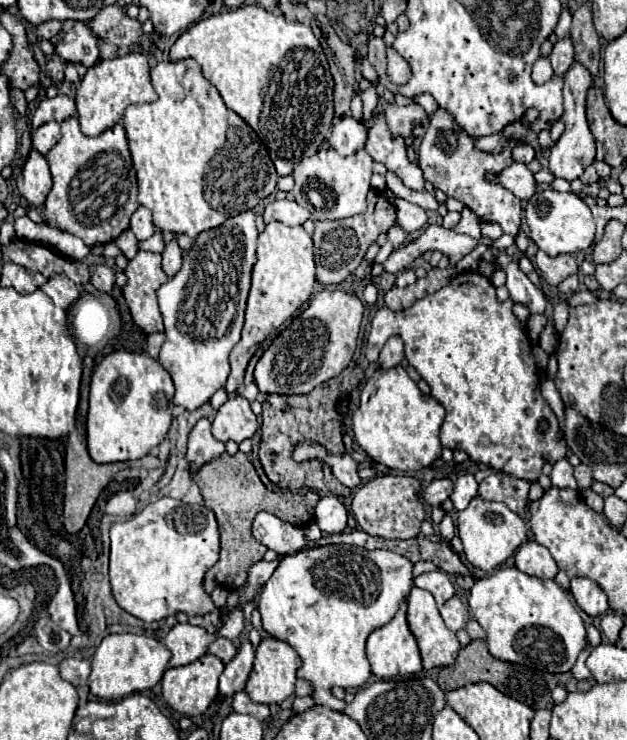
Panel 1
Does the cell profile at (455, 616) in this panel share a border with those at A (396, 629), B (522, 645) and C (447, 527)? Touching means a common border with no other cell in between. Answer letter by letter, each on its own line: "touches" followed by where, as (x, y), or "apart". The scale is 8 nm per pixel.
A: apart
B: touches (469, 609)
C: apart

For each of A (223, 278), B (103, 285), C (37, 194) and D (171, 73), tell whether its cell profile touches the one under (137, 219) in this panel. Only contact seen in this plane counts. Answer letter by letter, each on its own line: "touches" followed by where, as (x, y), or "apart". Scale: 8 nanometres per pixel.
A: apart
B: apart
C: apart
D: touches (151, 214)

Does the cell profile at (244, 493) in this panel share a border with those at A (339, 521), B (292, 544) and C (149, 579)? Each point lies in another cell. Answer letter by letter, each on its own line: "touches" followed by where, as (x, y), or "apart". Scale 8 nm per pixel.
A: touches (315, 507)
B: touches (252, 522)
C: touches (218, 533)

